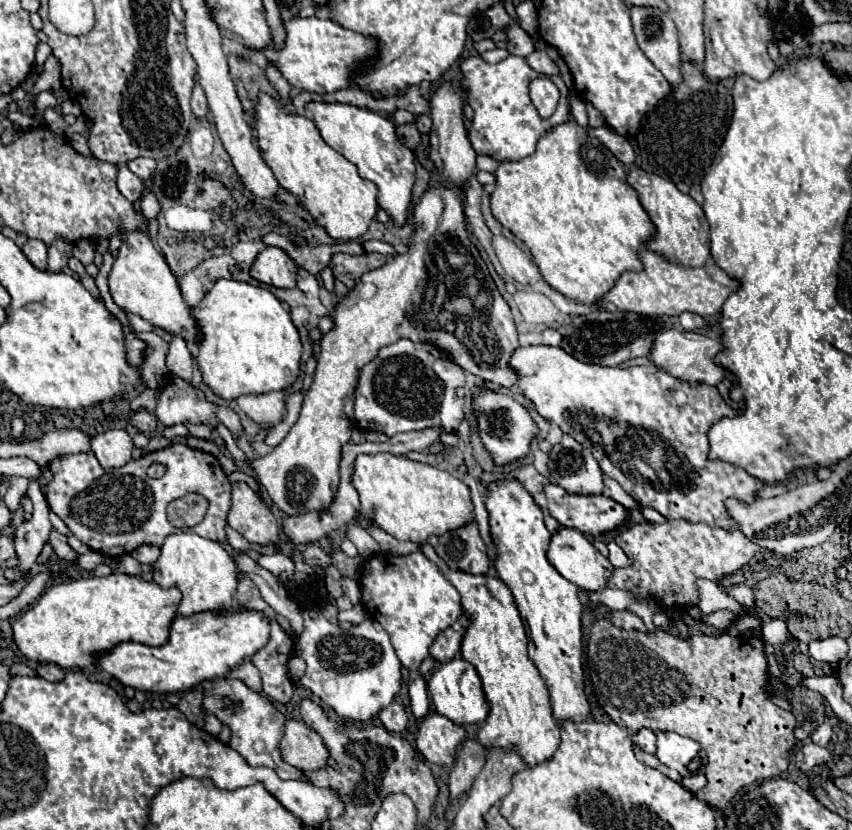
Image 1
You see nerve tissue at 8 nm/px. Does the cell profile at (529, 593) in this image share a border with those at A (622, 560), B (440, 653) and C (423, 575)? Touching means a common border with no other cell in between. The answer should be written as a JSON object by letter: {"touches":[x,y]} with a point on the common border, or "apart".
{"A":"apart","B":"apart","C":"apart"}

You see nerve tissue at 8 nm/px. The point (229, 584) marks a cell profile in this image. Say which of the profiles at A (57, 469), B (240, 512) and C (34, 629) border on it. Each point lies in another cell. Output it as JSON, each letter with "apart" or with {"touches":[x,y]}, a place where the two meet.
{"A":{"touches":[206,537]},"B":"apart","C":{"touches":[170,587]}}

